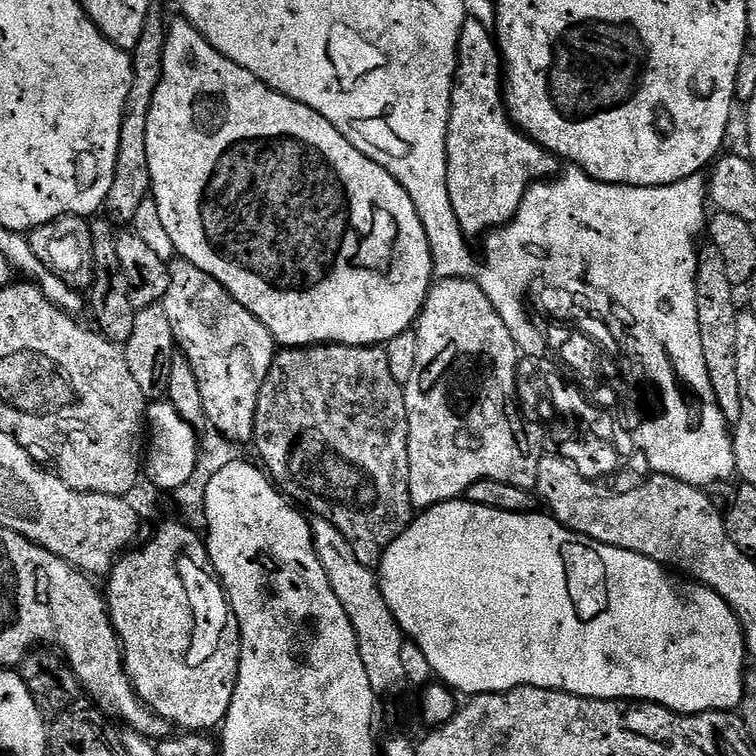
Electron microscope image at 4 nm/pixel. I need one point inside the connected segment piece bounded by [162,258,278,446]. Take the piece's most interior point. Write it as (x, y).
(230, 351)

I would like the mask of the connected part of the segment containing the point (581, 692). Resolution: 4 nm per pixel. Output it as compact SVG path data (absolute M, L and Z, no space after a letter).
M457 498L455 500L447 500L441 504L436 504L432 508L425 508L413 519L412 523L405 528L404 532L397 540L384 552L384 556L380 559L378 565L378 581L381 594L384 595L386 606L392 611L394 620L398 623L401 632L407 639L413 640L420 647L420 652L424 655L424 660L430 667L436 671L435 679L439 683L452 689L453 693L461 694L465 692L465 697L481 696L487 692L509 692L515 688L553 688L556 692L569 692L572 696L585 696L588 700L619 700L621 702L633 702L632 700L649 700L652 704L661 704L661 709L677 714L683 714L685 717L697 715L701 712L714 712L723 714L727 708L732 710L739 709L740 699L744 696L744 681L746 679L746 671L740 665L740 659L745 658L746 652L742 647L741 637L737 632L737 616L729 607L727 601L722 600L718 593L709 590L701 590L697 588L684 588L684 592L692 592L692 596L684 596L684 600L676 600L676 592L672 592L672 584L668 584L668 580L664 580L664 575L669 572L663 564L654 562L650 558L646 558L642 554L628 552L625 549L616 547L615 543L598 544L583 536L578 532L571 532L569 528L565 528L563 524L552 519L551 515L536 516L532 512L503 512L502 510L494 510L486 506L478 506L472 504L467 498Z

